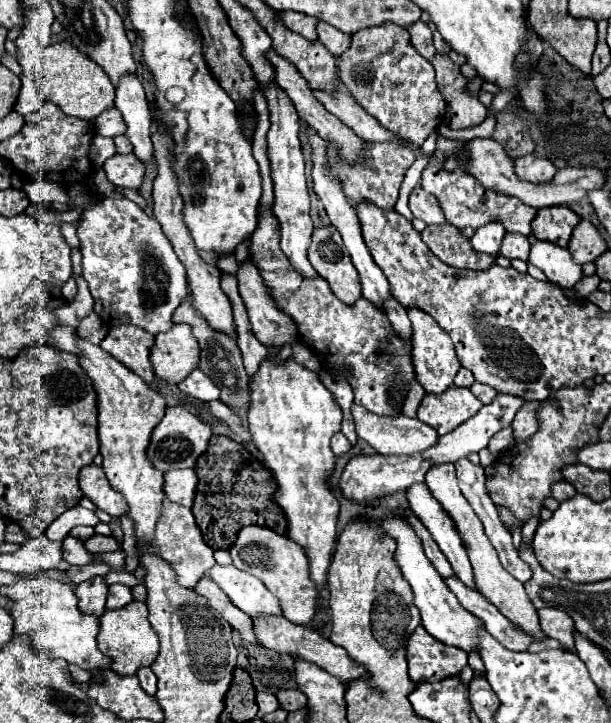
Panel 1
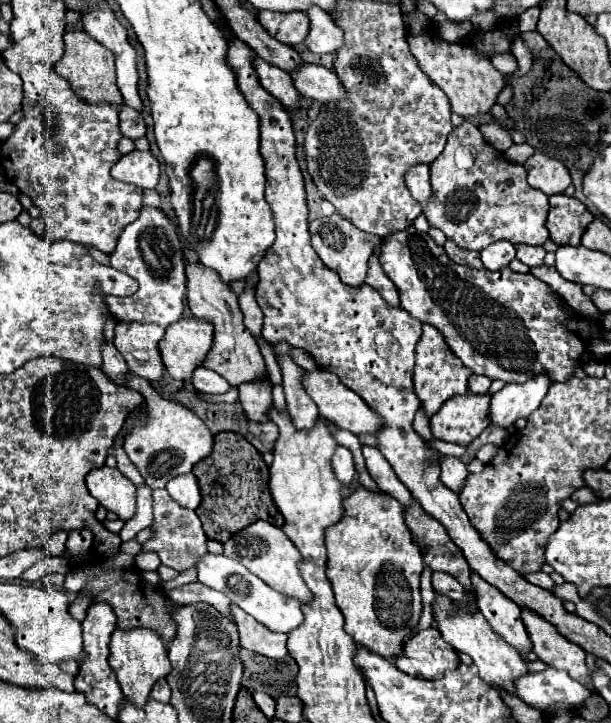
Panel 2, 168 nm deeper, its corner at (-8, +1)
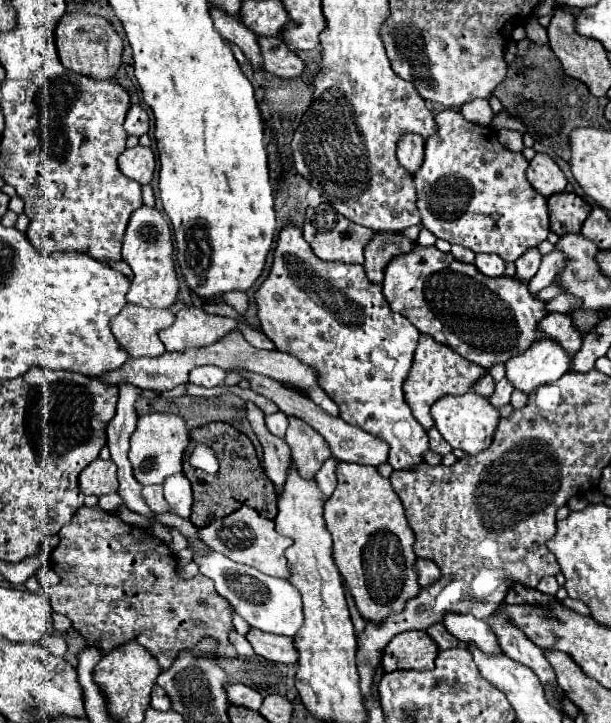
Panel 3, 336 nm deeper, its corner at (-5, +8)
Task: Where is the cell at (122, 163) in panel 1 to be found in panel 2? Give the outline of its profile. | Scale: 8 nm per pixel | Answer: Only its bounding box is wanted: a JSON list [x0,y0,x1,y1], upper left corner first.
[110,150,160,188]

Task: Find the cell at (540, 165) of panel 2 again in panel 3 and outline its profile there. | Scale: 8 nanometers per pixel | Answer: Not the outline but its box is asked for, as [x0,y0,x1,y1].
[527,153,567,197]

